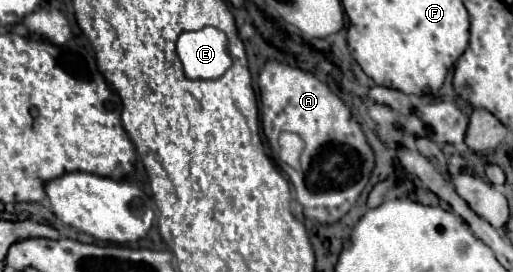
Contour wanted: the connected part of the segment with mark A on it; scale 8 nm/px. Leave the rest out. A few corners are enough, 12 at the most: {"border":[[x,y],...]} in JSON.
{"border":[[260,71],[262,129],[306,143],[308,219],[338,223],[374,169],[350,109],[314,75]]}

